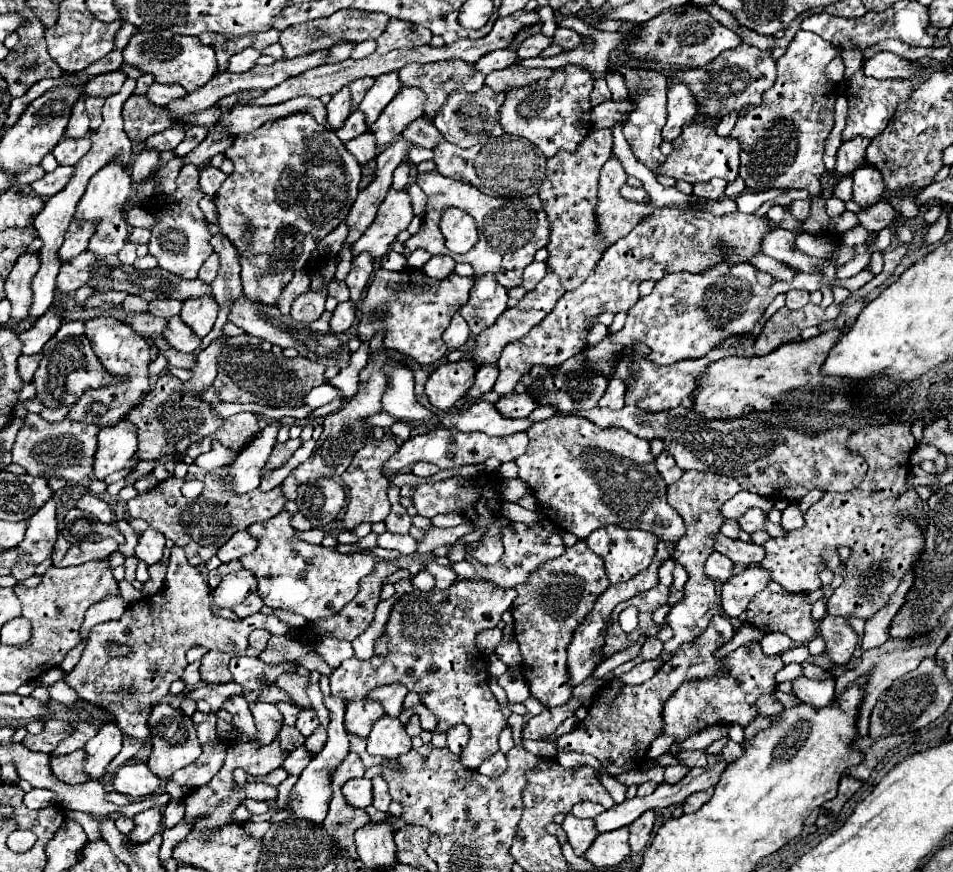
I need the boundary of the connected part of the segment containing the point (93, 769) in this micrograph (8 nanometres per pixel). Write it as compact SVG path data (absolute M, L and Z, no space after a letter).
M105 720L97 734L85 744L87 752L87 762L85 762L85 772L93 780L101 780L105 774L105 766L119 754L121 750L121 730L117 728L115 722Z

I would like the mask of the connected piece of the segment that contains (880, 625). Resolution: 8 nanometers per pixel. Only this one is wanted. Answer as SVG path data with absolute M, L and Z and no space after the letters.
M907 574L905 580L901 582L901 586L897 588L897 592L891 596L891 602L883 610L879 610L873 618L869 618L865 622L865 636L863 636L863 642L861 642L863 650L877 648L877 646L881 646L889 640L887 628L889 628L893 616L897 614L897 610L901 608L903 600L905 600L905 594L911 588L911 584L913 584L913 574Z

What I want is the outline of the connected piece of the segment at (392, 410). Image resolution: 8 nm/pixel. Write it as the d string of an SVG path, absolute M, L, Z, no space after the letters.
M387 366L385 372L391 376L383 396L383 410L395 420L429 420L435 414L421 406L413 394L413 372L403 366Z

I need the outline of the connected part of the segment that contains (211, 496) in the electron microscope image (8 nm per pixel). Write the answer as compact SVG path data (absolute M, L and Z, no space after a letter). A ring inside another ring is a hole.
M197 464L189 466L187 480L201 480L205 484L203 492L199 498L189 500L181 494L181 486L185 480L169 478L159 482L155 488L151 488L145 494L137 494L127 502L127 510L131 518L141 518L145 520L153 530L161 532L165 538L173 540L179 548L185 550L189 564L199 566L205 564L211 556L217 554L217 550L239 530L245 530L247 526L255 522L263 522L275 514L279 514L287 502L281 486L263 492L261 488L255 488L253 492L247 494L237 494L231 490L229 478L221 478L217 472L203 472ZM177 498L177 502L171 506L167 500Z

